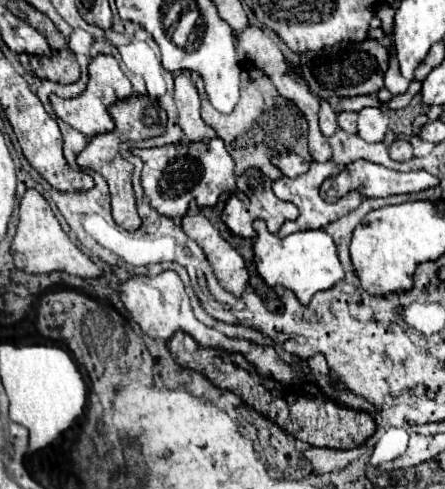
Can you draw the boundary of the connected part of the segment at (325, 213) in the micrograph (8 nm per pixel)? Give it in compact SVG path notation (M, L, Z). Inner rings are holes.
M312 161L308 173L300 175L300 177L296 177L296 179L286 179L286 177L282 177L282 179L274 181L274 195L276 195L278 199L282 199L282 201L294 203L294 205L300 209L300 217L298 217L296 221L286 221L286 223L282 225L282 229L278 231L280 237L292 235L292 233L296 233L296 231L306 231L306 229L324 229L326 225L338 221L340 217L344 217L346 213L354 211L354 209L360 205L362 199L360 199L360 193L356 193L356 191L344 195L344 199L340 199L338 203L326 203L326 201L320 197L320 185L322 185L322 181L324 181L326 177L338 175L340 171L342 171L340 165L336 165L334 161L326 161L326 163L314 163L314 161Z

